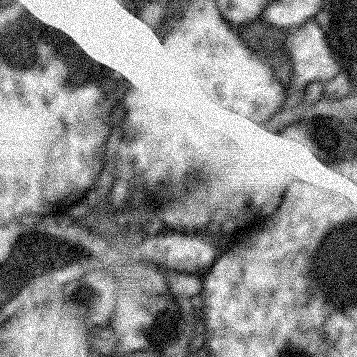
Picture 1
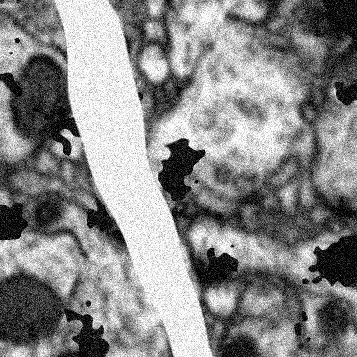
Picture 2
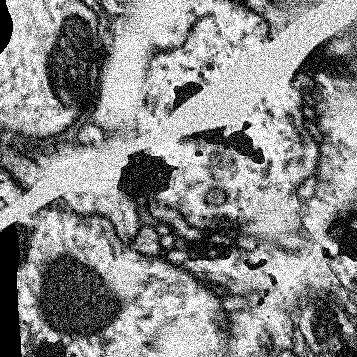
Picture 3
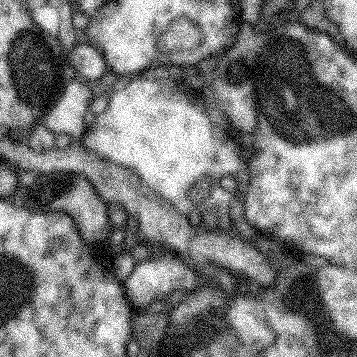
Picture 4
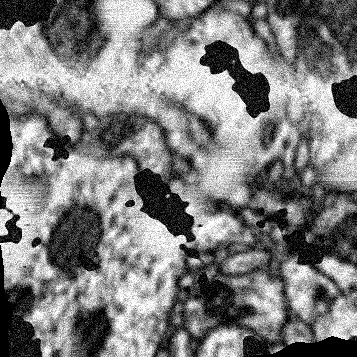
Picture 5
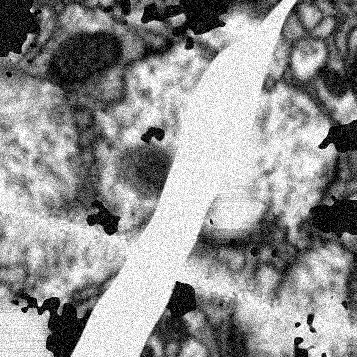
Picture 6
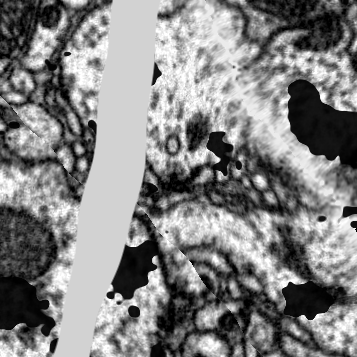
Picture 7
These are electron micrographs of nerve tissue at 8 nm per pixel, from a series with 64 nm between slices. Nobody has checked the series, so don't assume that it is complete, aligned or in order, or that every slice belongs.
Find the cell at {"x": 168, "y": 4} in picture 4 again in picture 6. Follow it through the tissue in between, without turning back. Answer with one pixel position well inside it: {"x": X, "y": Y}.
{"x": 233, "y": 30}

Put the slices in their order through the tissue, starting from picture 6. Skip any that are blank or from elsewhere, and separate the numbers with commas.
6, 7, 3, 2, 1, 5, 4

